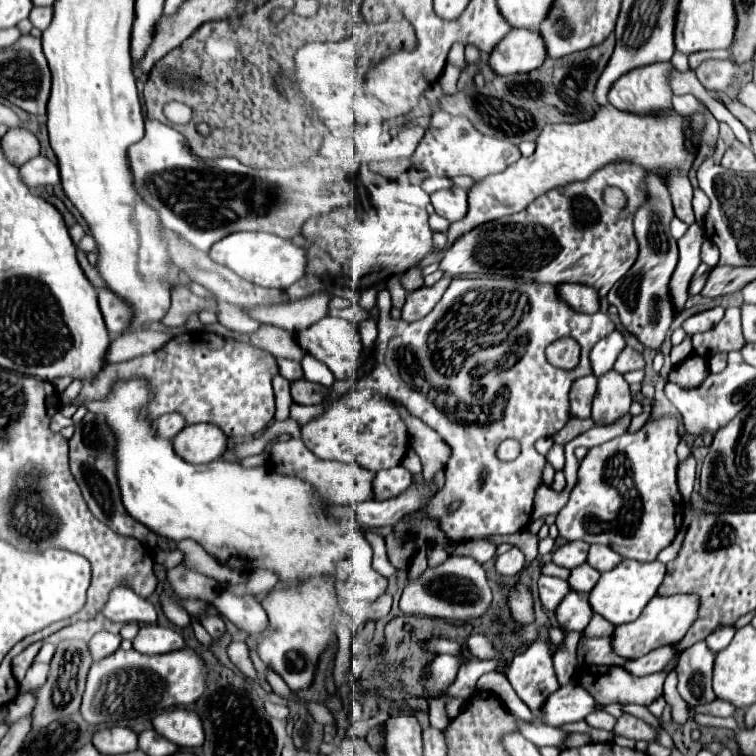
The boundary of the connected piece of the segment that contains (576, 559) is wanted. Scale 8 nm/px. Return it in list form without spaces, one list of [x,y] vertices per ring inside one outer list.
[[[567,542],[563,544],[555,554],[553,554],[553,562],[563,566],[563,568],[577,568],[583,562],[587,562],[587,554],[589,554],[589,544],[587,542]]]

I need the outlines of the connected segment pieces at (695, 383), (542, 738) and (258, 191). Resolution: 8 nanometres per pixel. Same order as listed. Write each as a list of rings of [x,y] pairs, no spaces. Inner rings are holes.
[[[691,354],[687,360],[683,360],[683,364],[675,366],[671,370],[669,380],[679,384],[685,390],[693,390],[693,388],[699,388],[707,376],[709,376],[707,360],[703,360],[701,356]]]
[[[515,716],[515,724],[517,724],[519,732],[521,732],[527,740],[531,740],[533,744],[537,744],[539,748],[541,748],[541,746],[560,746],[568,736],[568,733],[559,727],[539,726],[539,724],[535,724],[535,722],[523,722],[523,720],[517,718],[517,716]]]
[[[153,118],[145,120],[145,136],[129,148],[129,160],[135,172],[137,192],[159,212],[163,226],[203,252],[209,252],[209,248],[223,236],[239,230],[263,230],[281,238],[293,238],[301,234],[301,228],[309,218],[329,214],[335,208],[345,208],[351,204],[351,176],[339,168],[299,166],[287,170],[255,170],[241,164],[233,156],[201,160],[191,152],[181,132]]]

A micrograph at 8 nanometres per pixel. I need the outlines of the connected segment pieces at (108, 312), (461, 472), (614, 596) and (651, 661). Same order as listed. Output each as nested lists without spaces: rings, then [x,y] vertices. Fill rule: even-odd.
[[[105,288],[99,290],[99,308],[111,338],[121,336],[127,330],[127,316],[131,316],[131,312],[127,312],[127,308],[123,308],[123,304],[119,304],[119,300],[115,300]]]
[[[453,278],[449,288],[445,290],[443,298],[437,302],[437,306],[419,322],[415,324],[407,324],[403,320],[393,320],[389,316],[387,310],[381,310],[381,320],[379,320],[379,336],[377,336],[377,342],[375,342],[375,348],[379,350],[377,352],[377,366],[375,370],[361,378],[357,382],[357,386],[347,392],[345,396],[337,398],[335,402],[331,402],[321,416],[313,418],[311,422],[307,422],[307,426],[301,428],[301,436],[303,436],[303,442],[305,446],[321,460],[339,460],[339,462],[349,462],[349,464],[359,464],[361,468],[365,470],[371,470],[371,472],[379,472],[383,468],[392,468],[401,463],[401,460],[408,452],[409,438],[407,430],[405,430],[405,424],[401,422],[397,410],[393,408],[393,402],[391,400],[397,400],[401,402],[413,416],[421,418],[429,428],[433,428],[443,440],[445,444],[451,448],[451,458],[445,466],[445,488],[439,492],[439,496],[435,496],[435,500],[429,504],[429,514],[431,516],[437,516],[439,522],[441,522],[441,528],[443,532],[447,534],[447,538],[451,542],[463,542],[463,540],[473,540],[473,538],[485,538],[489,534],[515,534],[515,532],[521,532],[527,528],[527,524],[531,522],[531,510],[533,510],[533,496],[535,496],[535,490],[541,486],[542,472],[545,467],[546,458],[540,455],[535,449],[535,442],[539,438],[549,438],[553,434],[557,434],[569,420],[571,420],[571,414],[569,414],[569,388],[571,388],[571,380],[577,380],[579,376],[587,376],[591,374],[591,366],[587,362],[587,356],[589,356],[589,350],[593,348],[595,342],[599,342],[601,338],[605,338],[607,334],[611,334],[615,330],[615,324],[611,322],[611,318],[607,314],[577,314],[573,310],[569,310],[565,304],[561,304],[557,300],[557,294],[555,294],[555,286],[549,286],[549,284],[535,284],[535,282],[515,282],[515,280],[493,280],[493,278]],[[561,336],[573,336],[579,346],[581,346],[581,358],[579,358],[579,364],[573,368],[573,370],[561,370],[561,368],[553,368],[547,358],[545,358],[545,348],[561,338]],[[457,356],[467,356],[463,366],[459,366],[457,370]],[[451,398],[457,400],[457,404],[465,406],[465,412],[451,412]],[[505,438],[515,438],[519,440],[521,444],[521,454],[517,460],[513,462],[503,462],[497,458],[497,446],[505,440]],[[453,500],[459,500],[459,508],[449,514],[447,512],[447,504],[453,502]]]
[[[623,560],[615,570],[601,574],[599,582],[589,592],[589,604],[597,614],[607,618],[615,626],[633,622],[647,606],[647,602],[657,594],[663,578],[665,578],[665,564],[657,560],[651,564],[643,564],[639,560]]]
[[[671,642],[671,644],[663,644],[663,646],[655,648],[653,652],[645,654],[637,660],[631,660],[631,664],[627,664],[625,668],[629,672],[633,672],[635,676],[647,676],[651,672],[663,670],[675,656],[677,656],[677,642]]]

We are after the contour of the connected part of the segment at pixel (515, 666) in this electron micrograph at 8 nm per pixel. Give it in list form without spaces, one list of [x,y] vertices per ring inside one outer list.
[[[539,626],[537,638],[525,654],[511,660],[507,678],[515,688],[517,696],[531,708],[533,714],[539,714],[545,696],[549,696],[557,686],[551,654],[549,654],[549,628]]]

